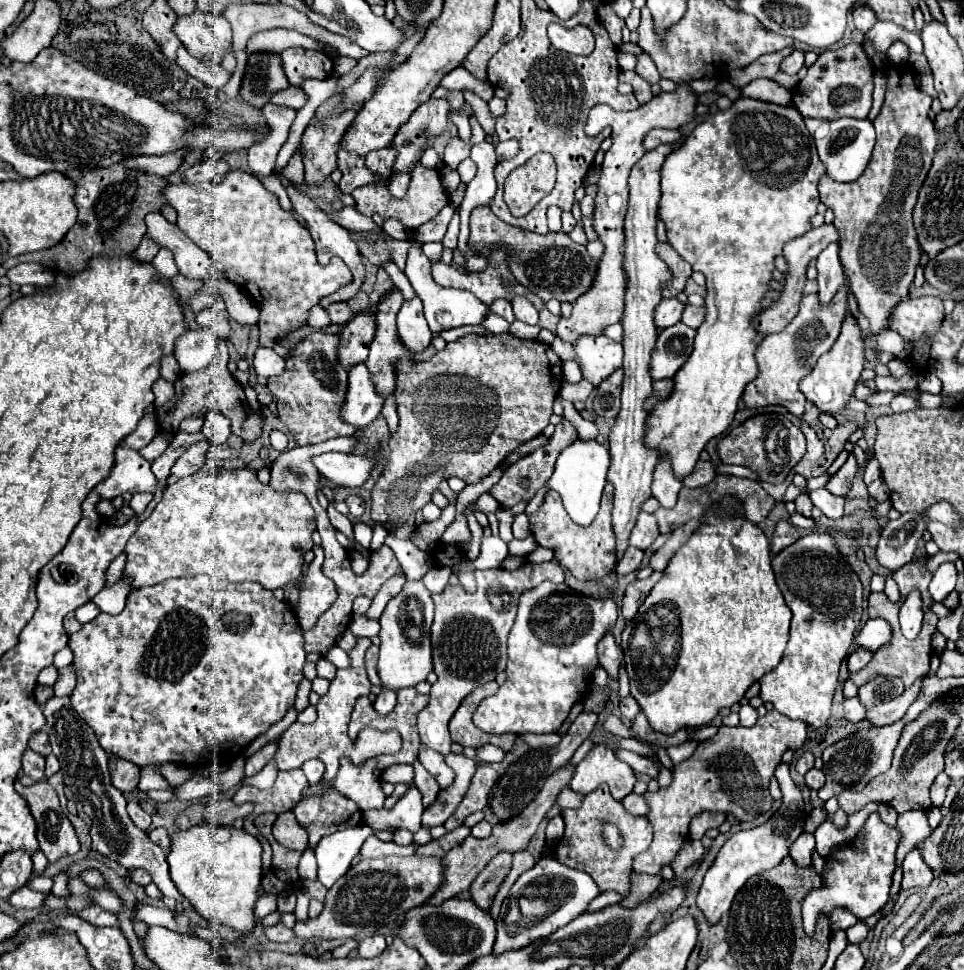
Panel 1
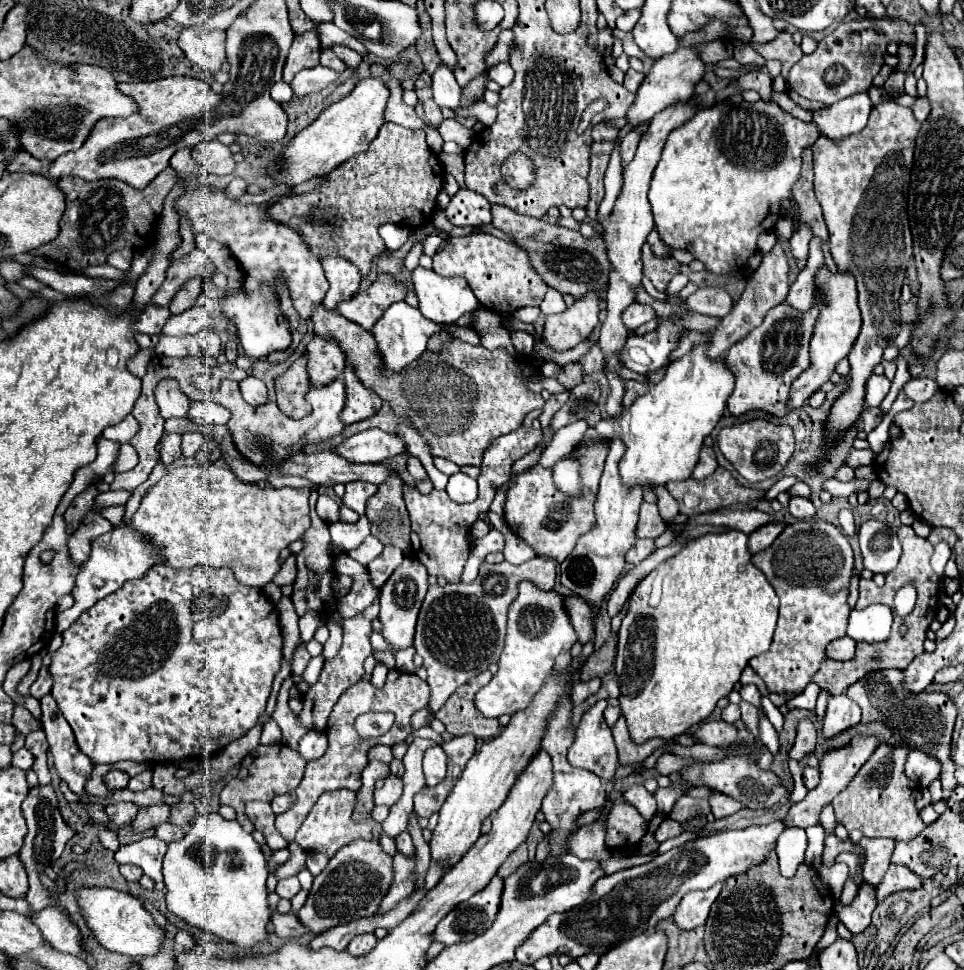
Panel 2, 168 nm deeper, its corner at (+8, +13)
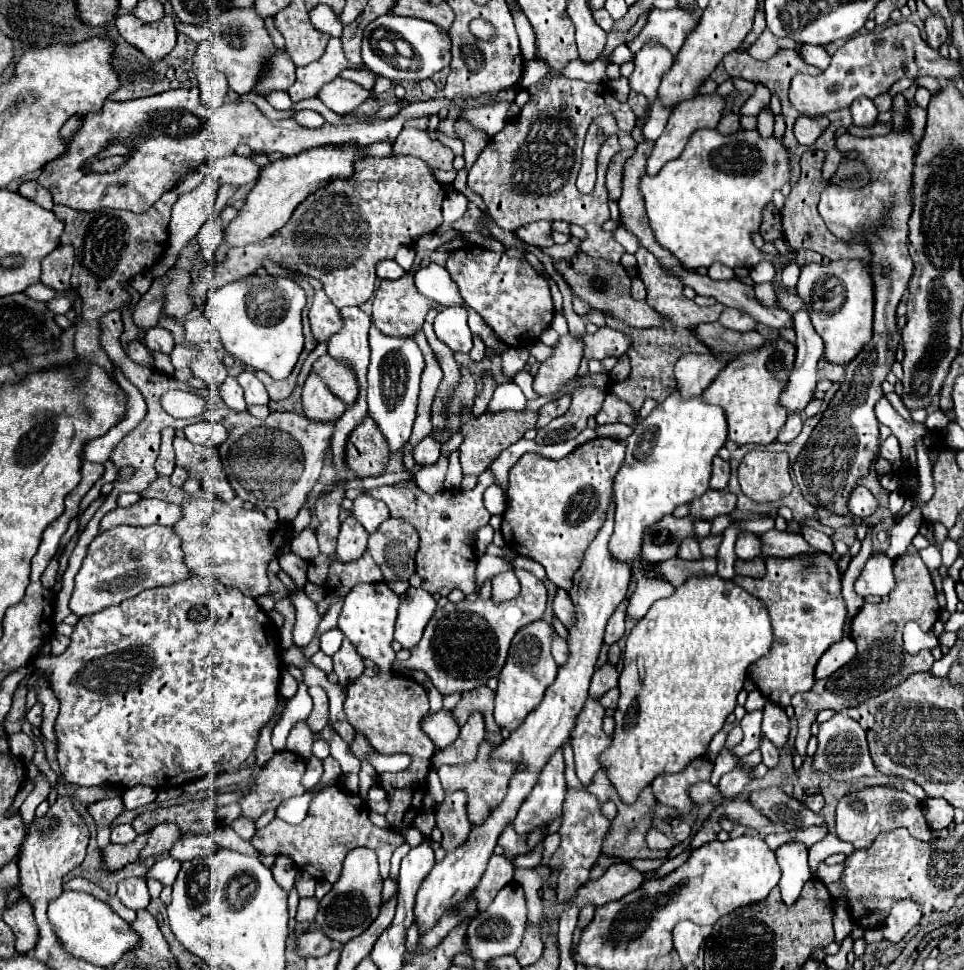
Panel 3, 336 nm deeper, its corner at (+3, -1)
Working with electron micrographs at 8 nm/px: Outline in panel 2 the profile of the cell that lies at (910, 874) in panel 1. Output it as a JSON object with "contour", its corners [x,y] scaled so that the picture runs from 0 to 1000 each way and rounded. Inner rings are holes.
{"contour":[[[925,891],[919,903],[915,905],[913,913],[909,915],[909,926],[911,930],[915,930],[923,922],[936,920],[936,918],[952,918],[954,913],[956,913],[956,907],[948,899],[944,899],[940,893]]]}

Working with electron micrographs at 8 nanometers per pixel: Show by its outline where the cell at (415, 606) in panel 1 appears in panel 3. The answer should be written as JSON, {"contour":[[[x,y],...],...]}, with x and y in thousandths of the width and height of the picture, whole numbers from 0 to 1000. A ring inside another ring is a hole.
{"contour":[[[424,606],[416,614],[416,625],[410,643],[410,660],[422,670],[433,666],[451,627],[453,623],[445,610],[441,610],[439,606]]]}

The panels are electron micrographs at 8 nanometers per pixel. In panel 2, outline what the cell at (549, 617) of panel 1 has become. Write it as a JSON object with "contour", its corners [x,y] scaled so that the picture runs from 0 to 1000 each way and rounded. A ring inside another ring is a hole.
{"contour":[[[541,600],[537,616],[527,629],[527,654],[525,666],[517,680],[517,693],[508,705],[494,715],[494,730],[504,740],[517,740],[521,736],[531,738],[544,732],[568,699],[575,678],[583,670],[591,670],[598,660],[600,656],[585,627],[585,614],[575,608],[560,610],[552,600]]]}

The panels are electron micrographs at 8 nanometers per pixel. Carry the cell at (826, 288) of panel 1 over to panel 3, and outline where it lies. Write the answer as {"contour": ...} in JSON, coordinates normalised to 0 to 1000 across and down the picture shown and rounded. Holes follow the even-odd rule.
{"contour":[[[835,318],[823,324],[823,336],[827,344],[827,377],[823,381],[823,390],[818,390],[818,402],[810,406],[810,416],[816,421],[816,425],[831,425],[845,404],[848,373],[854,365],[854,353],[843,340]]]}

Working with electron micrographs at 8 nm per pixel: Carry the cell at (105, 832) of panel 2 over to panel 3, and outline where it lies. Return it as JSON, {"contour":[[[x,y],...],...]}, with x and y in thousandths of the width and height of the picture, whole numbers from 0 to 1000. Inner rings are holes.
{"contour":[[[123,821],[119,823],[109,823],[109,825],[103,825],[103,827],[96,827],[92,831],[92,839],[96,841],[96,845],[101,847],[101,870],[103,874],[109,874],[115,870],[115,854],[113,849],[126,839],[128,835],[128,825]]]}

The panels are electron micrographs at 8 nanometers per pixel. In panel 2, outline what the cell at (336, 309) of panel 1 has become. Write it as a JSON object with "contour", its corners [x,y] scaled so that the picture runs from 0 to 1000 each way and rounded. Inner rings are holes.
{"contour":[[[405,280],[392,282],[390,291],[367,305],[367,309],[353,313],[353,324],[361,330],[373,334],[376,338],[384,340],[390,330],[409,313],[421,307],[421,293],[415,289],[409,289]]]}

